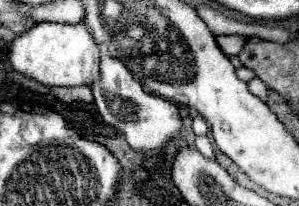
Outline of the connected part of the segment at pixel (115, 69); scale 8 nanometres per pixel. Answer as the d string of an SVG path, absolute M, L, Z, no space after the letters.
M101 45L101 79L93 83L93 95L95 95L95 105L103 121L111 127L115 127L125 141L129 143L131 149L145 157L155 157L163 155L165 145L173 139L175 133L183 129L183 119L181 111L175 103L147 93L139 81L135 81L129 73L129 69L115 57L109 55L107 47Z

